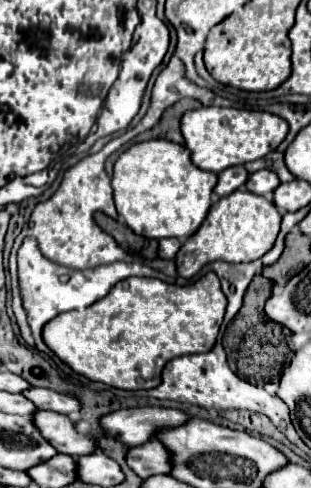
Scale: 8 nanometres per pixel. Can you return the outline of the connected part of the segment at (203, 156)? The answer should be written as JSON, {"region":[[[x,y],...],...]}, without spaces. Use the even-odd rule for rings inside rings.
{"region":[[[210,106],[186,112],[180,118],[180,132],[184,136],[186,148],[190,150],[190,160],[194,162],[194,166],[218,174],[226,170],[226,166],[246,164],[266,156],[284,140],[288,126],[286,120],[268,112]]]}

